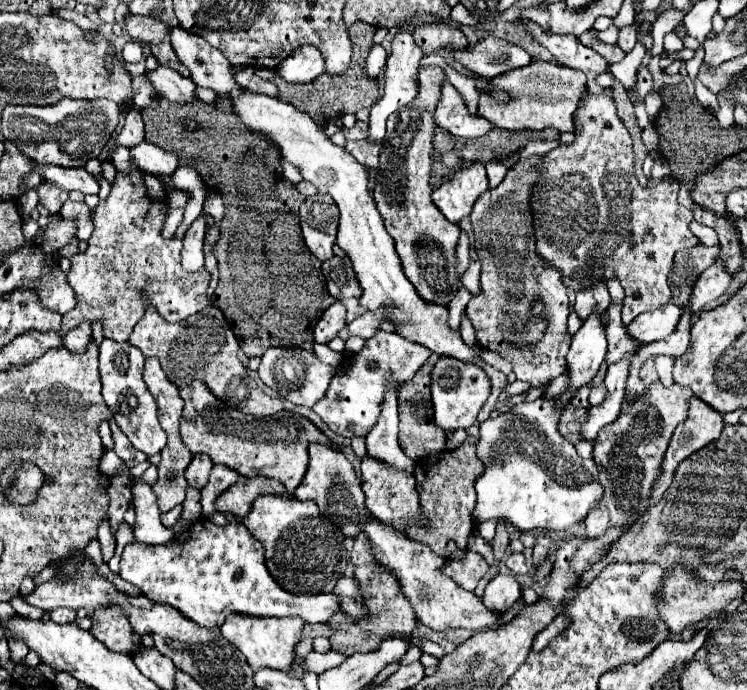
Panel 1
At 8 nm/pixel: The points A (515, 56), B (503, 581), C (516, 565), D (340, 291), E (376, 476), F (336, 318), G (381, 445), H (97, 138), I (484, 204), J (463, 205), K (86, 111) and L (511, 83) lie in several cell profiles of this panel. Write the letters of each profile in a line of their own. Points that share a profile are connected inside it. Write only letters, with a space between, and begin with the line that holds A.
A
B
C
D
E
F
G
H K
I
J
L

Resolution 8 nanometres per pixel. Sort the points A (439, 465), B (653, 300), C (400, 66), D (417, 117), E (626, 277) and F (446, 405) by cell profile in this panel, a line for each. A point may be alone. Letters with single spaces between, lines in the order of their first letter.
A
B E
C
D
F

